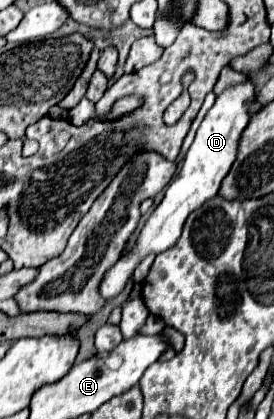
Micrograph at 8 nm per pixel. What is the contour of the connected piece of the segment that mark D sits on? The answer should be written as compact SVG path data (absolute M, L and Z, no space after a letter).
M248 79L244 83L224 89L216 97L216 103L212 105L212 109L206 113L204 121L200 123L196 137L176 173L176 177L170 181L162 203L152 211L150 219L146 221L136 247L130 253L124 253L120 257L120 261L104 275L104 281L100 285L100 295L108 295L108 297L118 295L124 289L124 285L126 285L128 277L132 275L132 271L136 269L136 265L148 253L162 253L162 251L170 249L178 241L178 237L182 233L182 225L188 219L188 215L192 211L196 211L202 203L206 203L206 199L210 199L218 193L222 179L228 175L232 163L236 161L240 135L246 129L246 123L250 123L248 105L250 105L250 101L254 101L254 95L256 95L256 85Z

